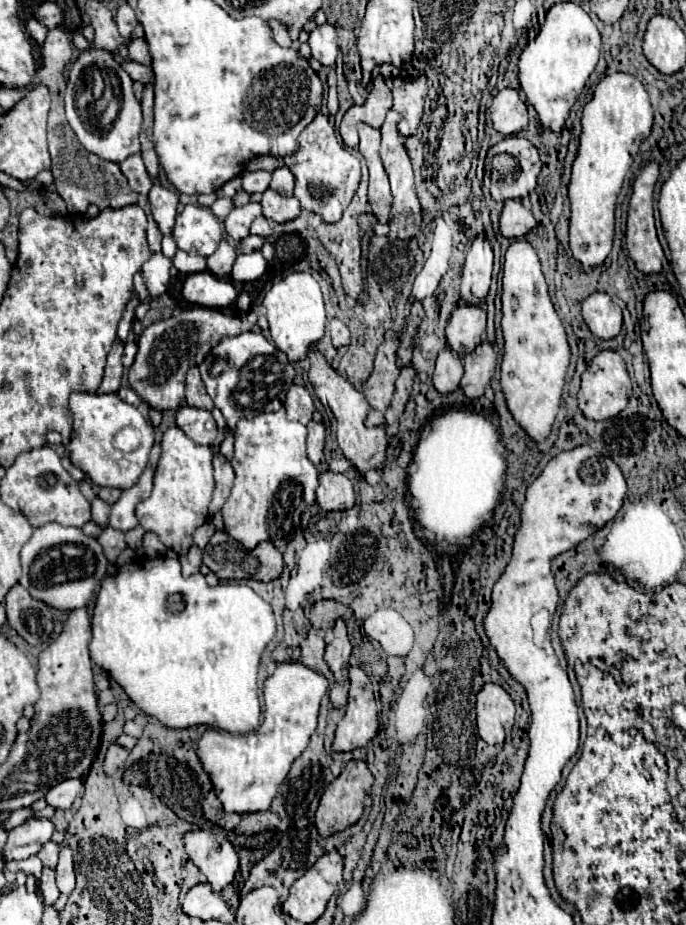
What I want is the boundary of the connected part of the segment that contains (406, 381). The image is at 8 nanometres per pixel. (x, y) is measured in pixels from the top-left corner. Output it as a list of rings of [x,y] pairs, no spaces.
[[[412,364],[410,366],[404,366],[398,380],[396,380],[396,392],[394,392],[394,398],[392,398],[392,404],[386,412],[386,434],[388,436],[394,436],[398,432],[398,418],[400,414],[404,412],[404,406],[410,398],[410,392],[412,392],[412,384],[414,384],[414,368]]]

